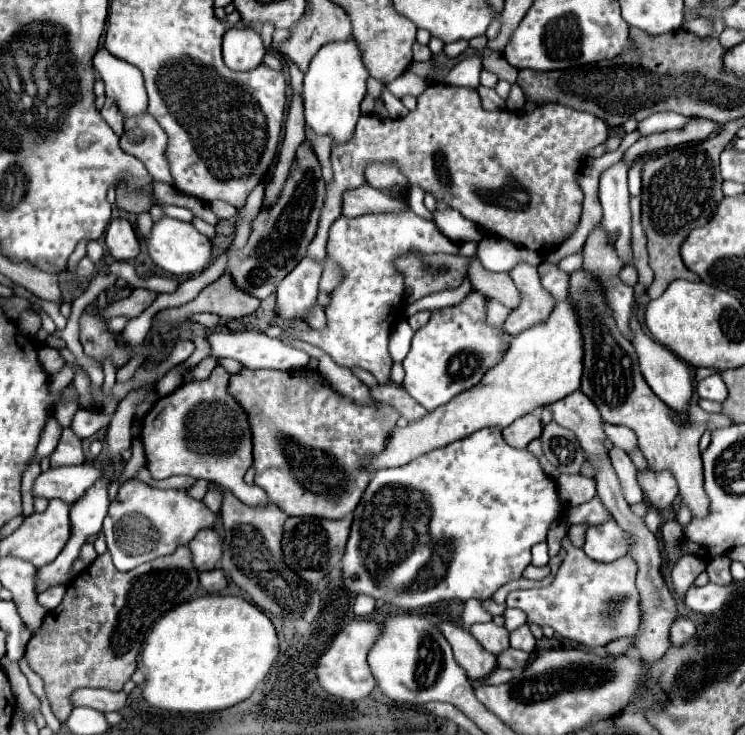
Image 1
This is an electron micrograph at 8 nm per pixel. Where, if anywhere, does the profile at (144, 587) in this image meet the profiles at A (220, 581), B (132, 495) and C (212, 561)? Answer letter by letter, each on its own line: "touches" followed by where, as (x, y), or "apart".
A: touches (198, 581)
B: touches (143, 562)
C: touches (191, 559)

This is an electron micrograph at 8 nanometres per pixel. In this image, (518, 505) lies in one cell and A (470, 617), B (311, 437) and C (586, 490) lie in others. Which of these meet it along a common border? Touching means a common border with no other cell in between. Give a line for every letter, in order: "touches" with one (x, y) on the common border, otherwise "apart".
A: touches (473, 598)
B: touches (362, 493)
C: touches (559, 494)

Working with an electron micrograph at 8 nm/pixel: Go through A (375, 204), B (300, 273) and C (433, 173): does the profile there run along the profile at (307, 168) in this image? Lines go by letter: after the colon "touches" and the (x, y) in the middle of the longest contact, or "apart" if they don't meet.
A: apart
B: touches (288, 273)
C: touches (318, 220)

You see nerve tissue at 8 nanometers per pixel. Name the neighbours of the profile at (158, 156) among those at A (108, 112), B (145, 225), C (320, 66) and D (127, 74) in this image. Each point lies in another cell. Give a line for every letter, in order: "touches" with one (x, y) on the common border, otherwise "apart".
A: touches (123, 126)
B: apart
C: apart
D: touches (135, 115)

